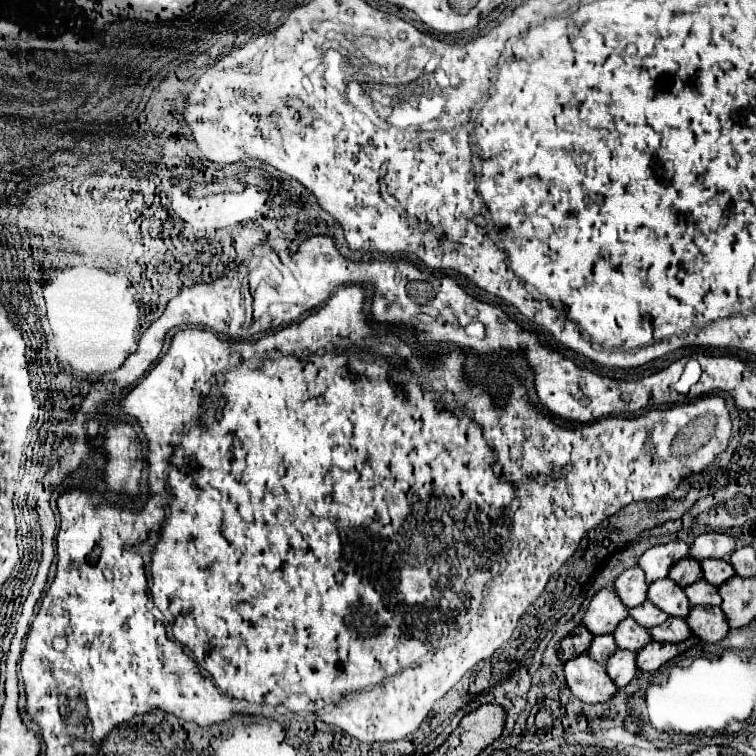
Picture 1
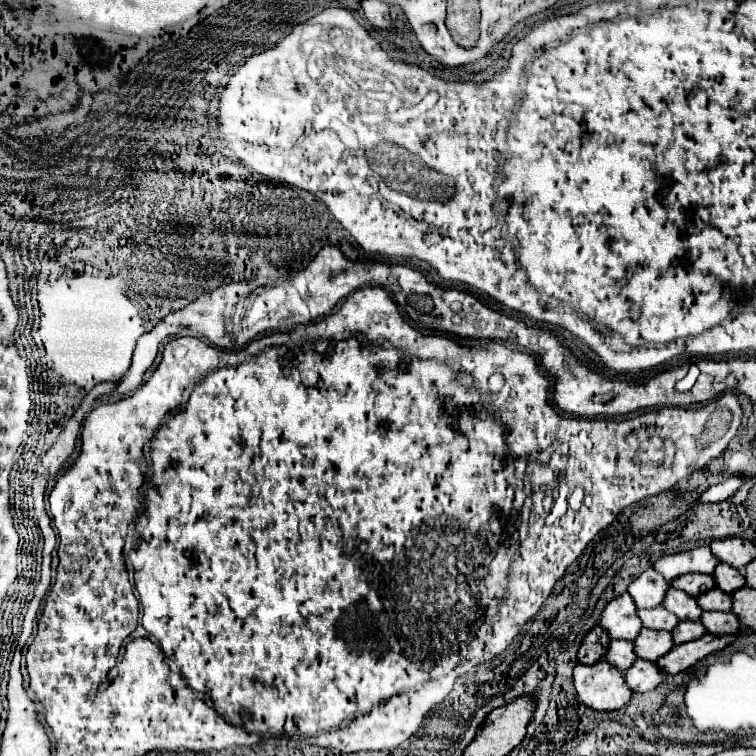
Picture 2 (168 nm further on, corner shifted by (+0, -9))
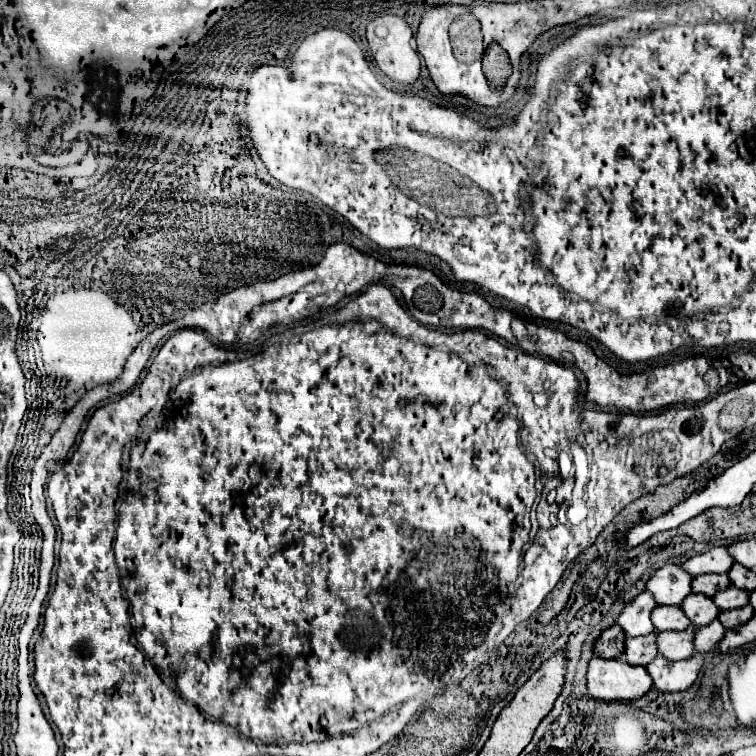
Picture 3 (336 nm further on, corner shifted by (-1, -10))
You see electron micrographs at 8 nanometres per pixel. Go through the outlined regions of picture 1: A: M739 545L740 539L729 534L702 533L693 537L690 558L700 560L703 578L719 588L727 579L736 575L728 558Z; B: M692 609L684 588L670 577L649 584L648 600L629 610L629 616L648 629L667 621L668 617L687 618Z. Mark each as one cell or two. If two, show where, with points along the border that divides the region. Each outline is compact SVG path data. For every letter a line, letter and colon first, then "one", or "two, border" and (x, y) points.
A: two, border (727, 558), (710, 557), (700, 560)
B: two, border (647, 600), (650, 600), (670, 616)

